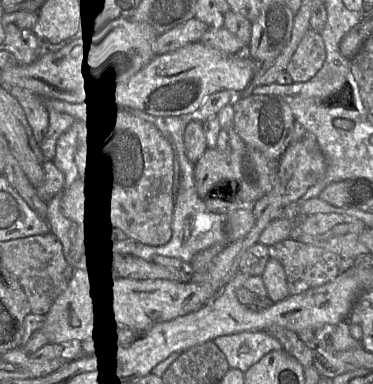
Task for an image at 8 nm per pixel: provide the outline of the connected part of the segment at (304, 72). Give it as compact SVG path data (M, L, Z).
M309 29L299 42L286 71L294 83L307 82L321 69L326 50L320 33Z

